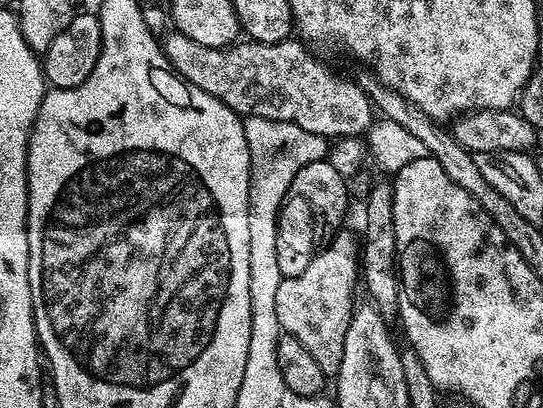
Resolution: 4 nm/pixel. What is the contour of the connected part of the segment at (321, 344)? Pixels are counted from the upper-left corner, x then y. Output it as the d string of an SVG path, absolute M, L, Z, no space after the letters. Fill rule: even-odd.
M341 228L336 231L328 239L329 246L322 245L320 249L314 253L311 264L307 264L307 268L300 276L291 276L290 278L282 278L279 284L279 292L275 292L275 322L279 324L284 333L295 336L295 340L299 340L299 344L303 344L303 348L307 348L307 352L311 352L311 357L319 363L319 368L323 368L326 376L335 376L339 372L339 364L343 364L343 340L347 340L347 328L351 324L351 316L353 315L353 307L355 305L355 297L357 286L359 290L359 267L361 266L361 243L358 235L353 235L351 231Z

